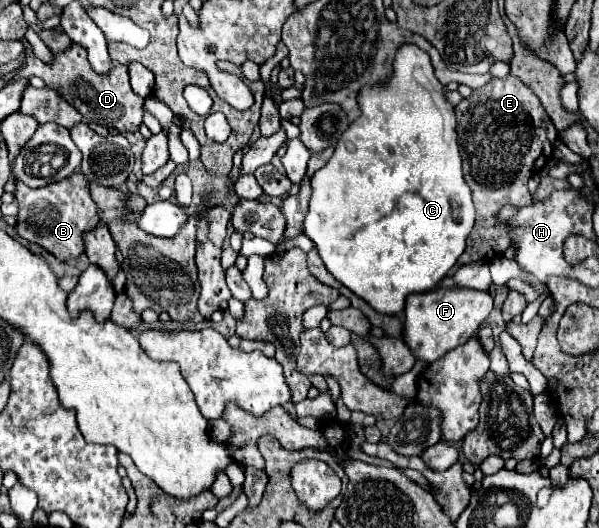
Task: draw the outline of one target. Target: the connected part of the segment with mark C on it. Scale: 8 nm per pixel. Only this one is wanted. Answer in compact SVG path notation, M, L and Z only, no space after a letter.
M404 43L402 47L398 47L394 55L390 79L382 83L374 83L370 87L362 87L362 91L358 91L358 107L360 107L360 117L342 133L330 161L322 169L318 169L312 177L312 199L310 199L308 215L304 219L304 233L314 241L326 269L330 271L334 279L346 285L354 295L368 301L378 313L396 315L404 309L404 301L410 293L424 293L428 289L438 287L438 283L446 277L450 267L462 255L466 247L466 237L474 227L474 205L472 205L470 187L462 173L462 157L460 157L460 145L458 145L458 133L456 133L454 105L444 97L444 87L436 79L434 67L430 63L430 55L426 51L410 43Z

